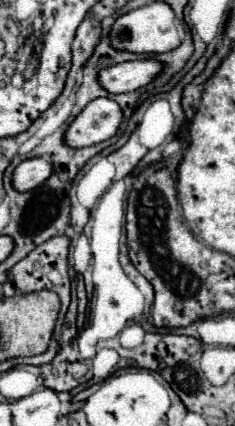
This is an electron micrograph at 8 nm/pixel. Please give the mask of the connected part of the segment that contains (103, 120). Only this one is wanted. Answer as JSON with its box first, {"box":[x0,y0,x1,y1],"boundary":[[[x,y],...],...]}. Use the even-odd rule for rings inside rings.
{"box":[66,98,124,148],"boundary":[[[96,98],[70,124],[66,140],[72,144],[72,148],[94,146],[110,140],[118,132],[122,118],[124,114],[120,104],[110,98]]]}

